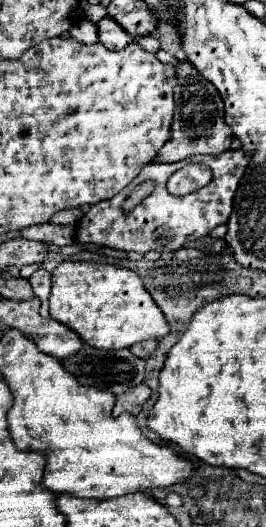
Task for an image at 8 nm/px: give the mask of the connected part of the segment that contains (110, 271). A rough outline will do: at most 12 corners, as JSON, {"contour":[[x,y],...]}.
{"contour":[[63,261],[49,313],[91,347],[167,335],[135,271]]}

